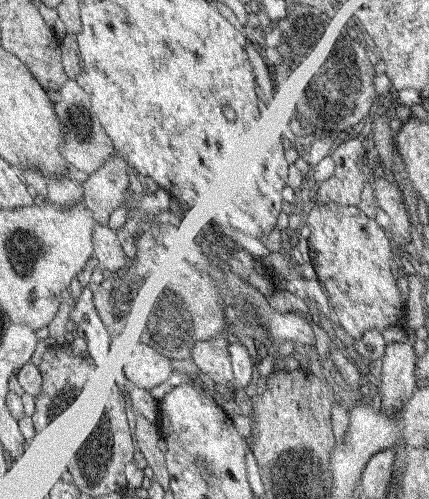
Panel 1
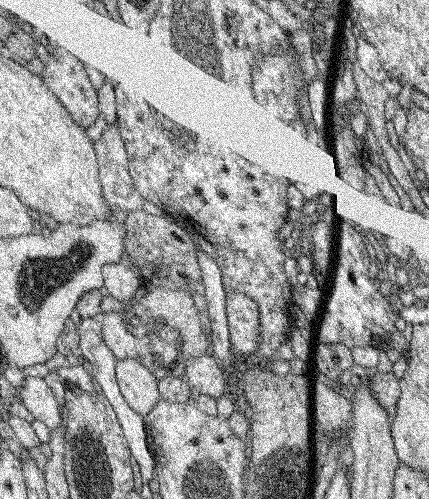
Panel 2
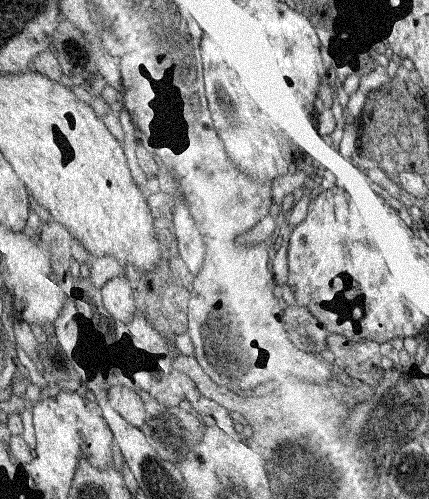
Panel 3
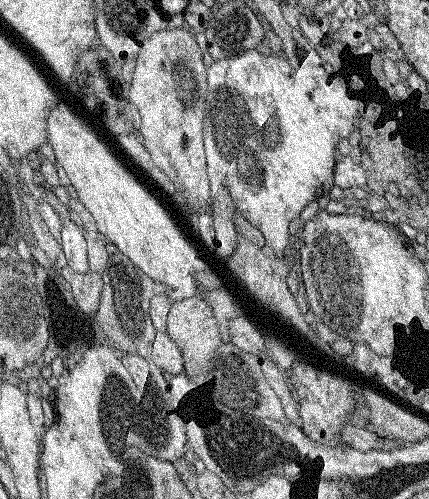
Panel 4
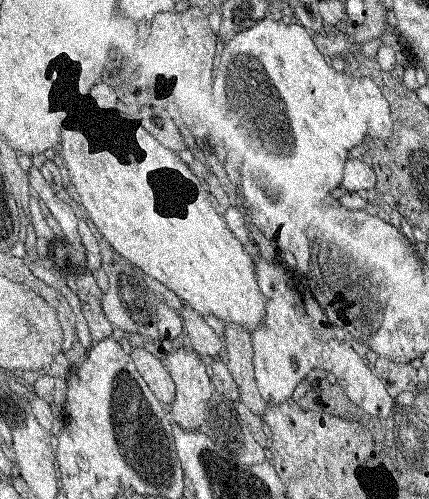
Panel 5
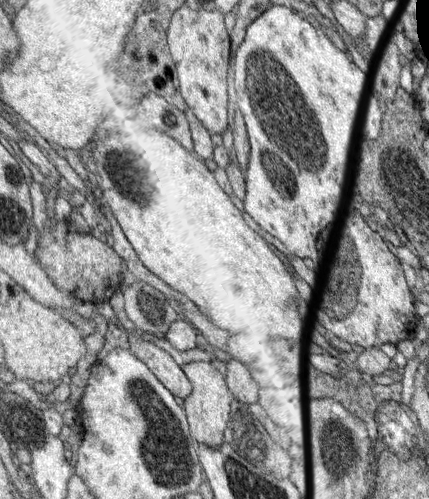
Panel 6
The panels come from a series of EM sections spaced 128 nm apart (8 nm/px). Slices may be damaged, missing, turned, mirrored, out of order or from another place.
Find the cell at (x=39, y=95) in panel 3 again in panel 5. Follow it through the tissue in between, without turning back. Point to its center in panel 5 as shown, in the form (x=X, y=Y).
(x=148, y=204)

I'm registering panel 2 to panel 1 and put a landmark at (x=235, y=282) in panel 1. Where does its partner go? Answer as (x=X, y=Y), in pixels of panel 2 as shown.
(x=228, y=288)

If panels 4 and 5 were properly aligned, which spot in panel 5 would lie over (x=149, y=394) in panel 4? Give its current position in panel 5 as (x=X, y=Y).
(x=141, y=422)

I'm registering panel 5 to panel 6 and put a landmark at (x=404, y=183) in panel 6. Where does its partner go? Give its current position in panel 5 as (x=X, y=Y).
(x=428, y=183)

